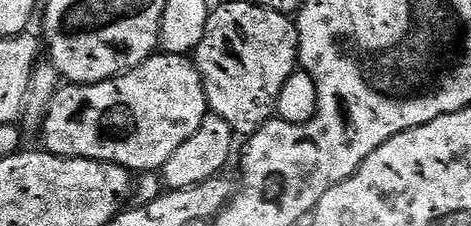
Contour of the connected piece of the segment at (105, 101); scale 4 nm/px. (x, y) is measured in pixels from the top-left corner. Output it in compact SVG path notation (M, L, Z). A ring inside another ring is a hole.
M157 52L129 73L120 73L108 81L93 85L61 84L50 99L38 132L44 140L43 148L54 155L114 163L139 175L163 170L170 155L202 127L209 113L204 84L195 64L187 56Z

